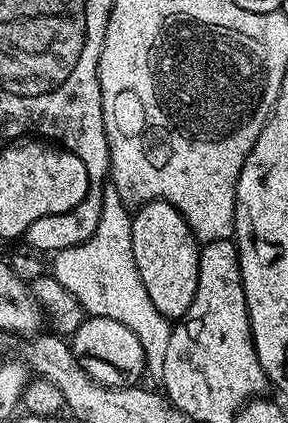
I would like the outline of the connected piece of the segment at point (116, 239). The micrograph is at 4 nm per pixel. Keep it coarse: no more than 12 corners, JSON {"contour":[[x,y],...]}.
{"contour":[[113,183],[94,234],[53,254],[52,275],[89,316],[124,323],[146,373],[164,371],[172,321],[132,255]]}

